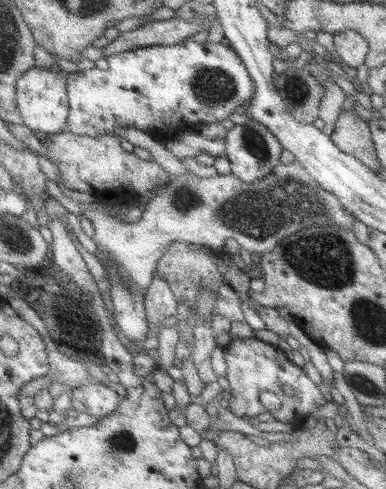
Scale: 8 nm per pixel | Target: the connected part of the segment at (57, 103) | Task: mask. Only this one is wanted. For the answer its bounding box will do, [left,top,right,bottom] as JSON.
[17,69,71,136]

